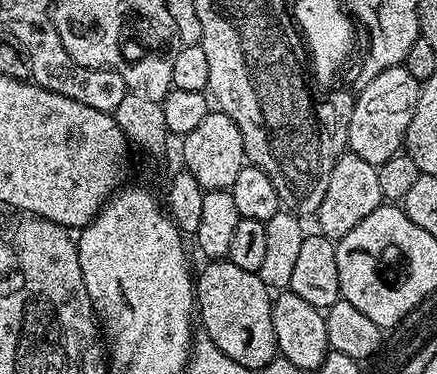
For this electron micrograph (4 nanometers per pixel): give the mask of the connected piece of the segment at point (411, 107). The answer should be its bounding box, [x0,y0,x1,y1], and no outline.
[347,66,421,166]

